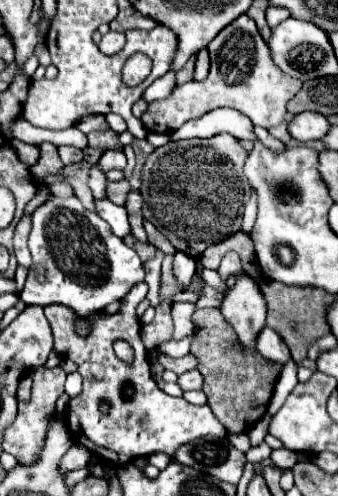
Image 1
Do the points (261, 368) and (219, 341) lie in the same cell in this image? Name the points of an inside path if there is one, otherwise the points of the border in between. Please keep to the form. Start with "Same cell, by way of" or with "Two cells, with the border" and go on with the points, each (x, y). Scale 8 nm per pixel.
Same cell, by way of (239, 359)

